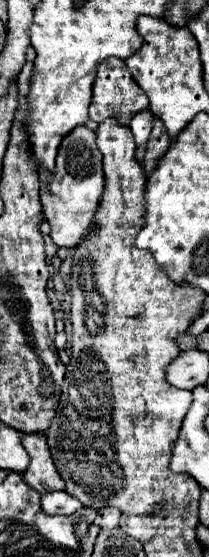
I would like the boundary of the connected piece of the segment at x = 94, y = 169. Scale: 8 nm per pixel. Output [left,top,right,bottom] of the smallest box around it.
[39,126,103,248]

